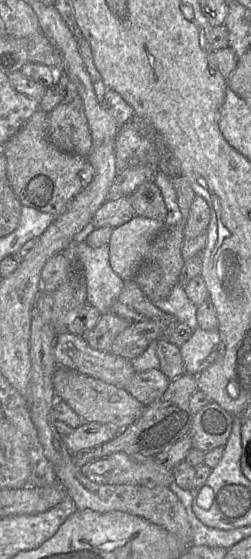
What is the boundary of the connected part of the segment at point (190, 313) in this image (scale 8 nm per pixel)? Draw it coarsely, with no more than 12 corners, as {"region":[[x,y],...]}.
{"region":[[179,283],[152,302],[179,323],[197,329],[197,306]]}

